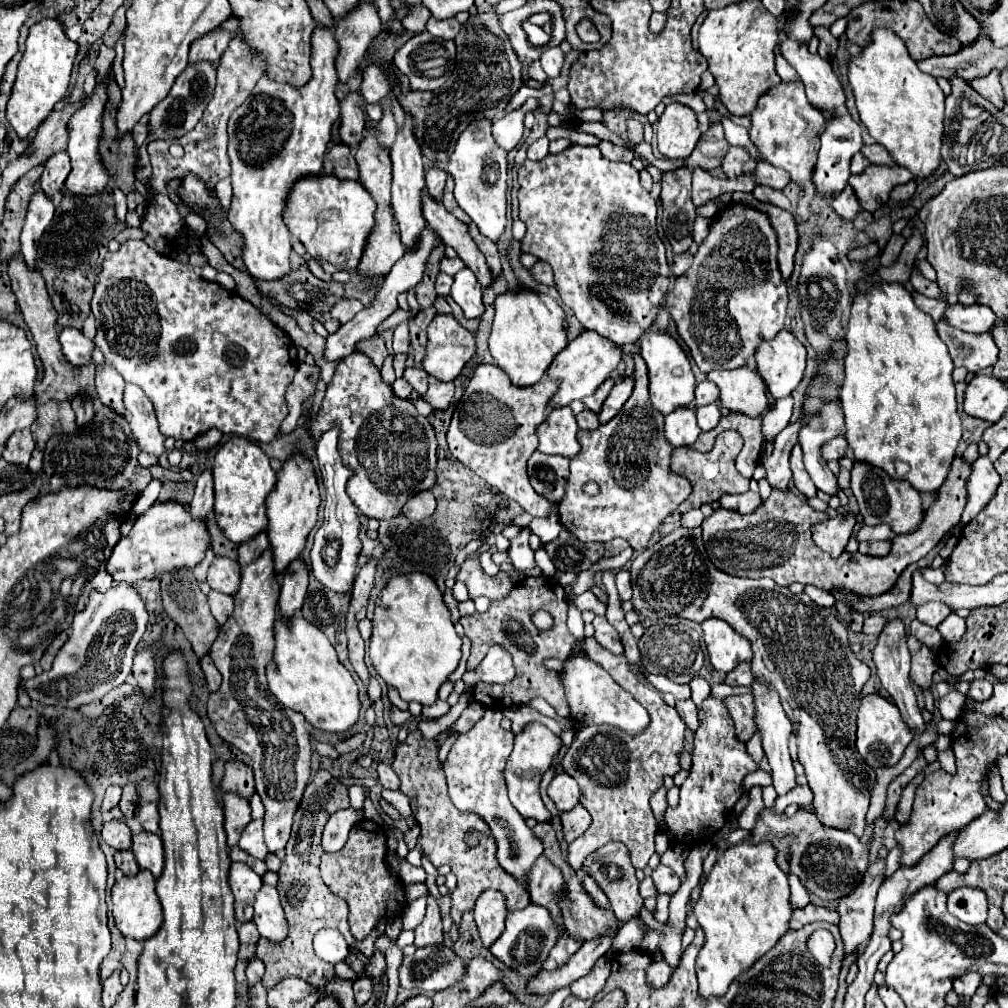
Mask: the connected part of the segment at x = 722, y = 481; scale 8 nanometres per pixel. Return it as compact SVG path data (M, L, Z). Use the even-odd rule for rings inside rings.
M735 430L719 434L717 440L715 440L713 450L707 452L707 454L695 452L691 448L675 448L675 452L671 456L671 468L677 474L685 476L691 482L691 486L693 486L691 496L679 506L679 512L687 512L691 508L699 508L701 504L719 500L725 494L743 494L743 492L749 490L749 480L743 478L737 472L737 468L735 468L735 458L741 452L741 448L743 448L743 438Z

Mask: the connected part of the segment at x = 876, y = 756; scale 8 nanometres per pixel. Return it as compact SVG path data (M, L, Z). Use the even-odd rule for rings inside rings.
M869 694L861 700L861 708L857 712L857 750L871 768L895 766L901 760L911 740L913 740L913 730L905 724L895 704L881 698L879 694Z

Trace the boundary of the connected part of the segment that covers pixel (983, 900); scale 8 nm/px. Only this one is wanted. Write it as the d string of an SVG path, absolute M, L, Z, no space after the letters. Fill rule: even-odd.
M957 888L949 894L949 912L965 924L983 926L987 920L987 896L979 888Z

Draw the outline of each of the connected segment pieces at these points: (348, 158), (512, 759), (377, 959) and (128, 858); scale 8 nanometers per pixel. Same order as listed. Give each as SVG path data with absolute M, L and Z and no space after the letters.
M337 144L325 154L323 172L337 176L339 180L359 180L359 168L355 164L355 154L349 146Z
M529 724L515 738L515 746L513 746L513 752L511 752L511 756L507 760L507 768L505 768L505 782L507 782L509 800L523 818L535 818L537 822L547 822L551 818L549 810L543 806L543 800L539 794L539 782L541 782L543 772L551 766L551 760L559 752L559 748L561 748L561 738L555 736L543 724Z
M375 950L375 956L371 958L371 964L367 966L367 976L369 978L379 978L383 974L385 974L385 956L379 950Z
M125 850L125 852L115 852L115 864L117 868L125 874L125 876L131 876L131 874L137 874L139 872L139 864L133 856L131 850Z

